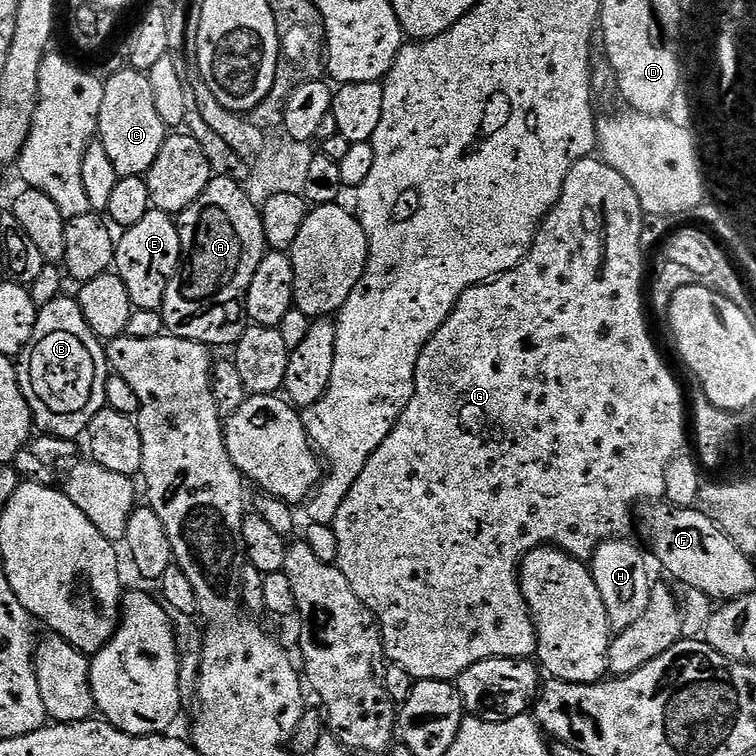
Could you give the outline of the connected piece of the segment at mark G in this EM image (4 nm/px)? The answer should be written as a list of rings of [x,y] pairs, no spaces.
[[[599,158],[579,160],[566,178],[564,189],[558,198],[556,207],[551,208],[547,216],[544,217],[543,222],[541,222],[540,231],[536,234],[536,243],[533,244],[532,249],[528,251],[527,256],[525,256],[519,266],[510,272],[503,272],[501,276],[488,281],[486,284],[479,284],[470,290],[466,290],[466,294],[462,294],[462,298],[454,306],[451,314],[448,315],[448,320],[445,324],[432,335],[430,342],[424,347],[422,354],[418,358],[416,393],[410,398],[406,410],[400,415],[400,419],[396,421],[394,430],[386,438],[386,442],[382,442],[382,446],[378,446],[378,450],[374,450],[374,454],[370,458],[370,462],[366,462],[366,467],[362,470],[362,474],[358,474],[358,482],[354,482],[354,486],[350,486],[350,494],[346,494],[346,502],[342,502],[342,506],[338,506],[338,514],[332,519],[331,523],[332,530],[337,535],[338,540],[338,558],[335,565],[342,570],[342,574],[346,574],[346,582],[350,582],[354,594],[358,594],[358,598],[362,598],[364,605],[375,614],[376,621],[380,624],[380,634],[384,638],[385,657],[395,667],[406,670],[406,674],[410,674],[413,681],[447,680],[454,682],[466,670],[470,670],[470,666],[474,666],[483,660],[493,660],[499,656],[510,658],[511,660],[535,657],[536,624],[532,620],[532,611],[528,608],[520,589],[520,564],[524,560],[524,556],[541,546],[555,546],[563,550],[563,552],[570,553],[578,560],[591,561],[592,556],[596,553],[596,547],[602,541],[624,538],[629,535],[628,531],[631,528],[633,531],[634,513],[637,511],[638,506],[643,505],[645,502],[660,502],[665,499],[666,470],[670,466],[672,459],[685,451],[686,396],[685,393],[684,396],[680,393],[680,384],[676,381],[675,374],[668,369],[667,362],[660,357],[660,352],[656,349],[655,342],[652,341],[652,332],[648,329],[648,320],[644,317],[644,300],[646,304],[644,220],[646,221],[646,214],[638,202],[638,194],[634,194],[634,186],[630,186],[630,182],[626,182],[626,178],[622,178],[622,174],[618,174],[618,170],[614,170]]]

